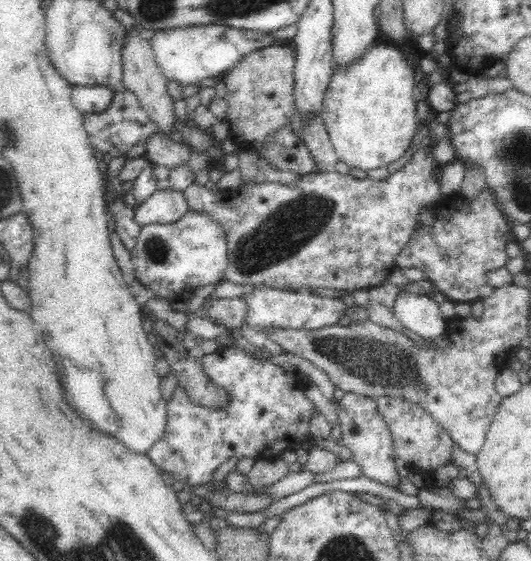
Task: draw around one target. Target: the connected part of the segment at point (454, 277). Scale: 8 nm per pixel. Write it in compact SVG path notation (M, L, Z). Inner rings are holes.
M487 188L474 201L466 201L459 193L450 199L442 199L432 216L434 224L431 230L420 225L414 231L408 245L405 245L400 250L398 257L394 258L394 268L402 270L414 267L424 271L425 281L432 285L434 291L442 293L452 302L478 301L480 299L479 289L486 285L486 274L505 267L509 261L504 246L508 241L515 241L511 228L512 223L499 208L498 201L491 190Z

